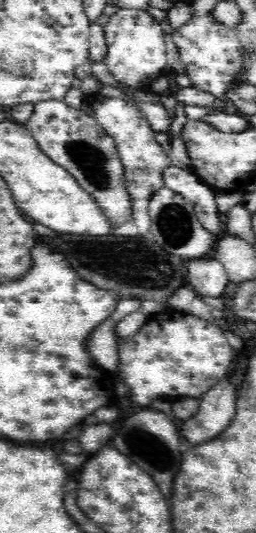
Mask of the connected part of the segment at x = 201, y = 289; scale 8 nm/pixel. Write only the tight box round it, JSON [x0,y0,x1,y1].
[185,257,230,298]

